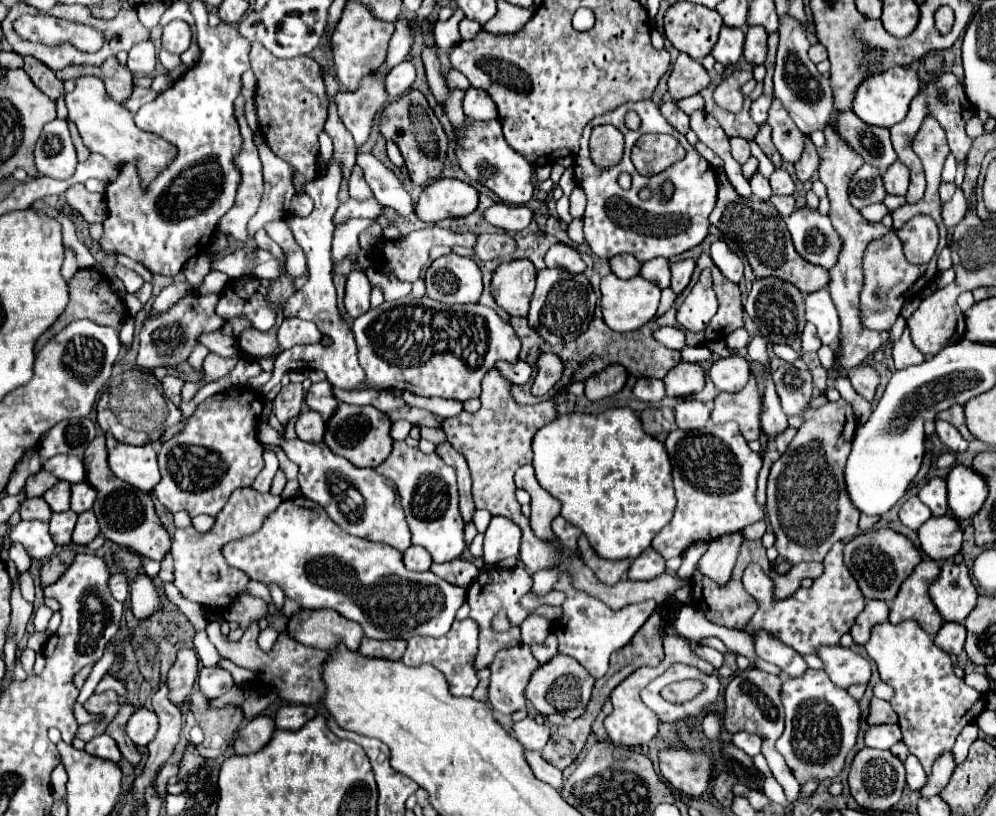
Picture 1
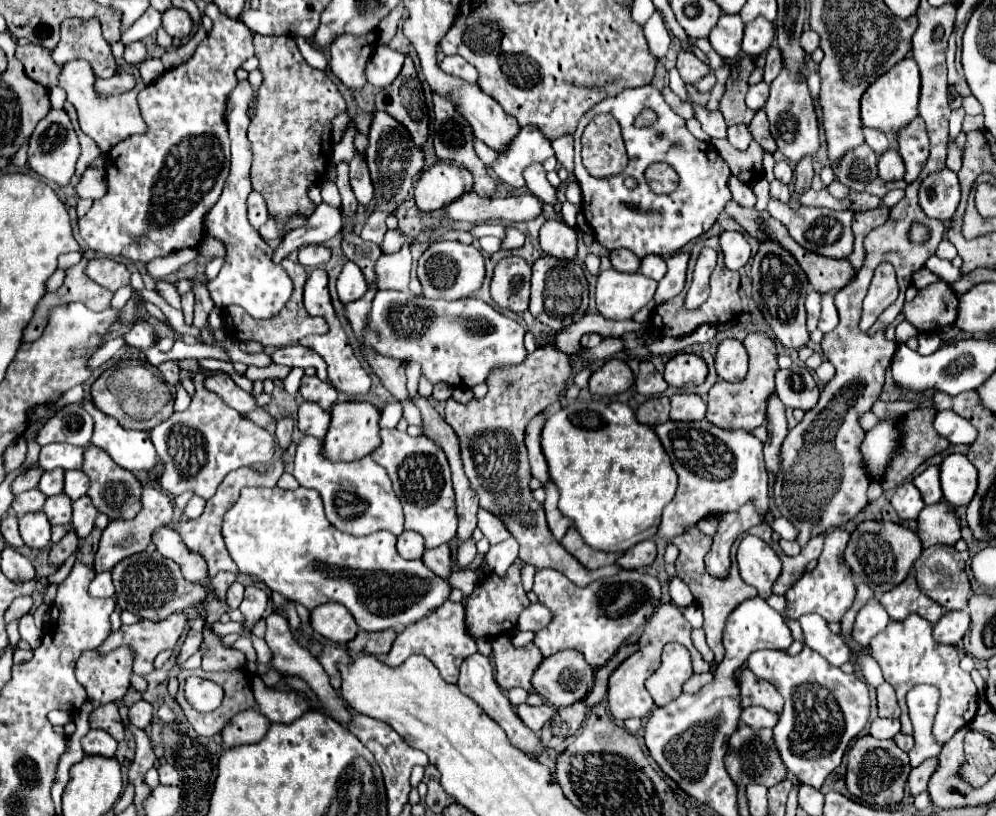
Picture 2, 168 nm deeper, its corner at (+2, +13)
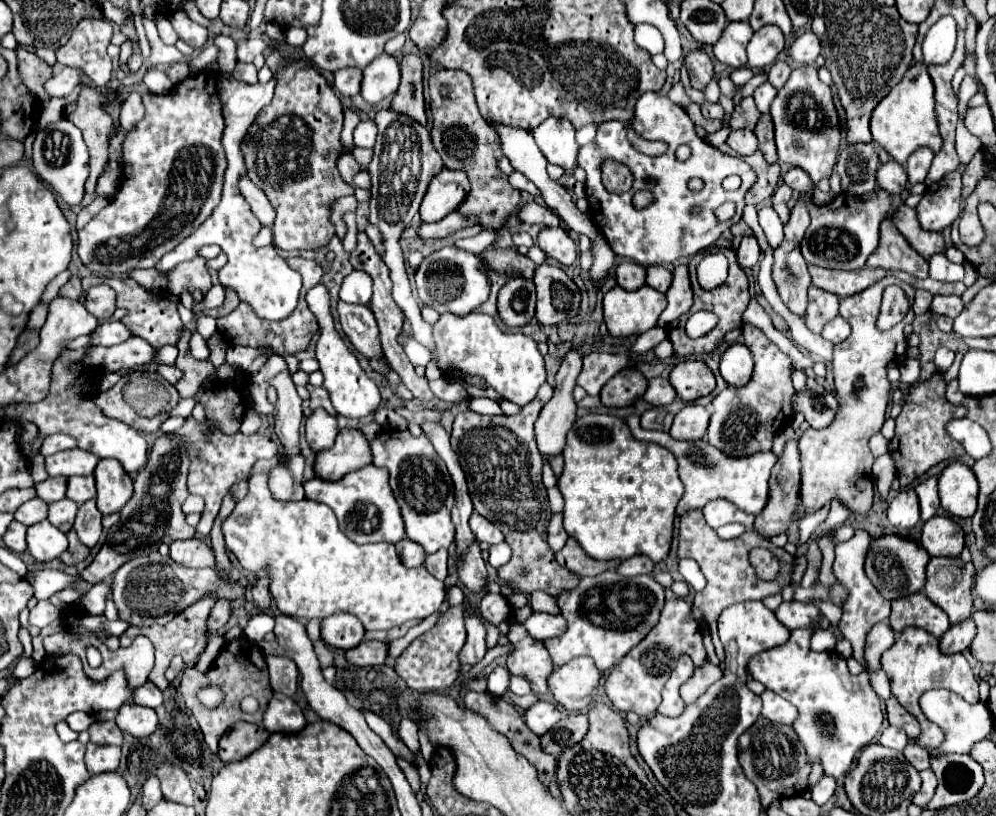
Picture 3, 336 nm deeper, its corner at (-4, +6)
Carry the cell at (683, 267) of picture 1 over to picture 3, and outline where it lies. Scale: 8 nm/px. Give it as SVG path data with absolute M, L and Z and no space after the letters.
M677 265L673 271L673 283L667 291L667 309L659 317L659 327L665 327L667 323L679 319L683 313L687 313L693 305L693 291L689 283L687 265Z

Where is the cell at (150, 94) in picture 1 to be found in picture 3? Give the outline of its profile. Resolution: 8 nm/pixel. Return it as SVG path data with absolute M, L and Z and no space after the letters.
M83 87L83 91L79 93L79 99L65 107L65 117L69 121L73 121L83 131L83 139L89 147L91 173L89 173L89 179L85 183L87 193L95 193L97 179L109 163L107 161L107 157L109 157L107 147L109 147L111 133L107 133L107 131L113 129L113 119L101 107L103 99L105 97L101 97L91 87Z

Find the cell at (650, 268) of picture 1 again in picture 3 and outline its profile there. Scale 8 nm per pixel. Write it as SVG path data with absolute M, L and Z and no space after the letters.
M663 265L647 267L647 283L653 289L665 293L669 289L669 285L671 285L671 271L667 267L663 267Z

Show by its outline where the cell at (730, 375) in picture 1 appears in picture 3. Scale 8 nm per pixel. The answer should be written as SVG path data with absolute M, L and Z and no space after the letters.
M731 345L721 355L721 377L735 387L743 387L749 383L753 373L753 355L745 345Z

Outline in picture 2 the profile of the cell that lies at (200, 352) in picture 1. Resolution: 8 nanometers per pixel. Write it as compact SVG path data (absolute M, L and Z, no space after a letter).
M189 291L181 296L181 306L186 323L189 324L193 323L194 304L195 304L195 296L192 291Z

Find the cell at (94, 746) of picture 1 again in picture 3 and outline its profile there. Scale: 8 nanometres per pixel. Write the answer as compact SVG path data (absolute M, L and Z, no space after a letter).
M87 743L85 765L87 765L87 769L89 769L89 773L91 773L91 775L117 771L119 761L121 761L121 749L119 749L119 747Z

